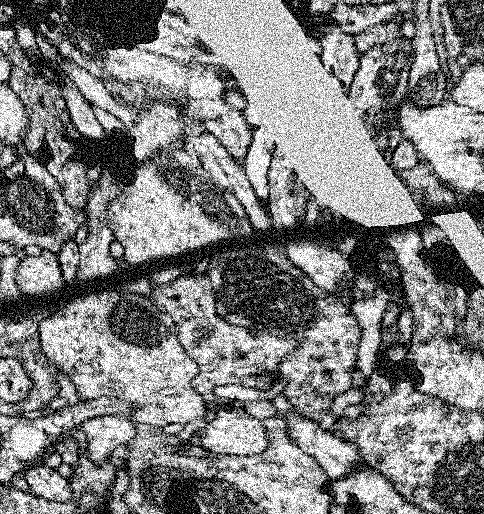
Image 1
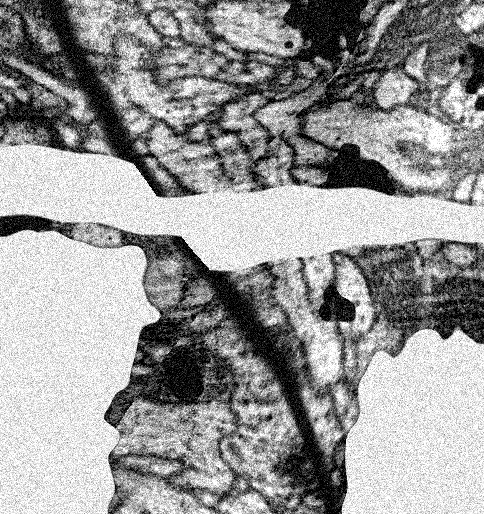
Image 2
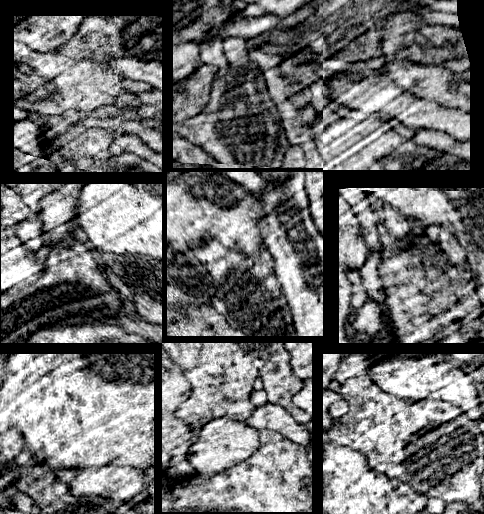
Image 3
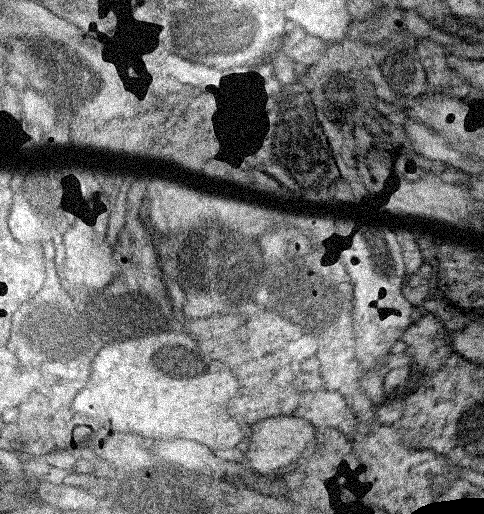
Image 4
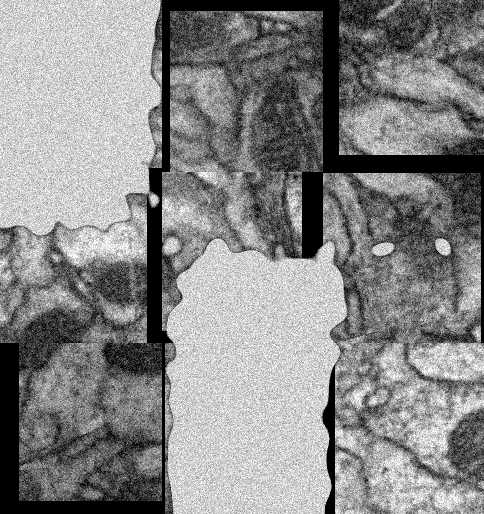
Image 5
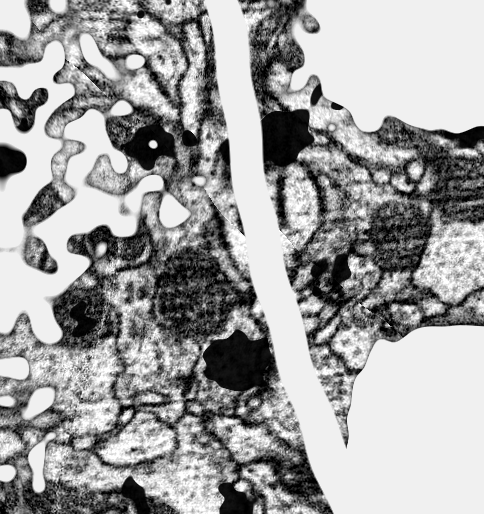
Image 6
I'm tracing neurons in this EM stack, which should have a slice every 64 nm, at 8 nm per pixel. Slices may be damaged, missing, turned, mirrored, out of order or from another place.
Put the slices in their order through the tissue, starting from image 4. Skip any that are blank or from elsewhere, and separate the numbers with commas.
4, 3, 5, 1, 6, 2

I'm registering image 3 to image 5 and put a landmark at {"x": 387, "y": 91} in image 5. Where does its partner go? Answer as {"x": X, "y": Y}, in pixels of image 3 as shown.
{"x": 324, "y": 100}

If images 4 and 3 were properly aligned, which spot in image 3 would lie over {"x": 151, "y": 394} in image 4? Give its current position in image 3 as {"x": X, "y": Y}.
{"x": 77, "y": 405}

